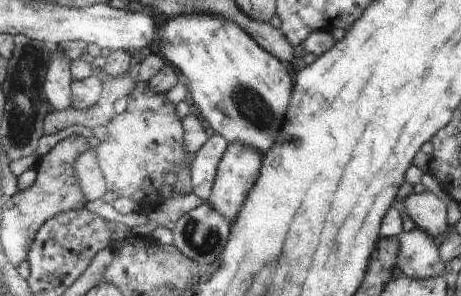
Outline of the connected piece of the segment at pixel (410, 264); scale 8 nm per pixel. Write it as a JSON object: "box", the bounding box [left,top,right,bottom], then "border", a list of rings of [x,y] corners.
{"box":[396,228,443,280],"border":[[[416,228],[402,232],[398,237],[398,256],[396,265],[403,275],[424,280],[435,278],[443,271],[443,260],[435,238]]]}

